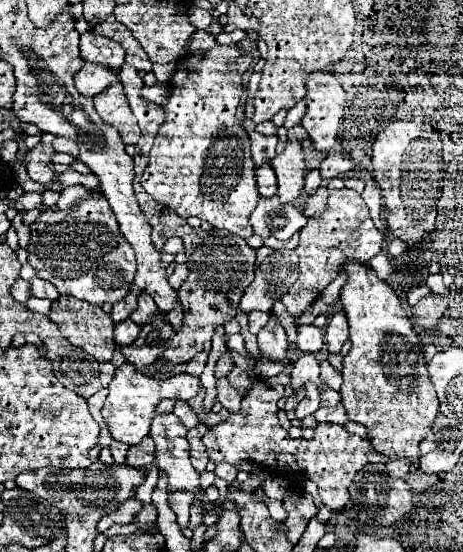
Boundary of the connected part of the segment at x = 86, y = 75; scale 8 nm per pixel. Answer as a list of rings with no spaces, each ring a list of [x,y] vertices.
[[[84,62],[82,70],[74,78],[74,84],[76,84],[78,92],[88,96],[88,98],[104,92],[106,88],[110,88],[116,82],[118,82],[116,70],[112,70],[108,66],[92,64],[92,62]]]

